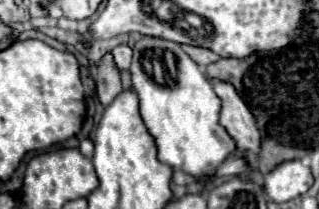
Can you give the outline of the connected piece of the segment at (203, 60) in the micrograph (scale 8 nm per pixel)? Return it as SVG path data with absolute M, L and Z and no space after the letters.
M183 45L183 51L199 65L199 67L207 67L211 63L215 63L219 57L215 53L209 53L209 49L201 49L201 47L191 47L191 45Z

